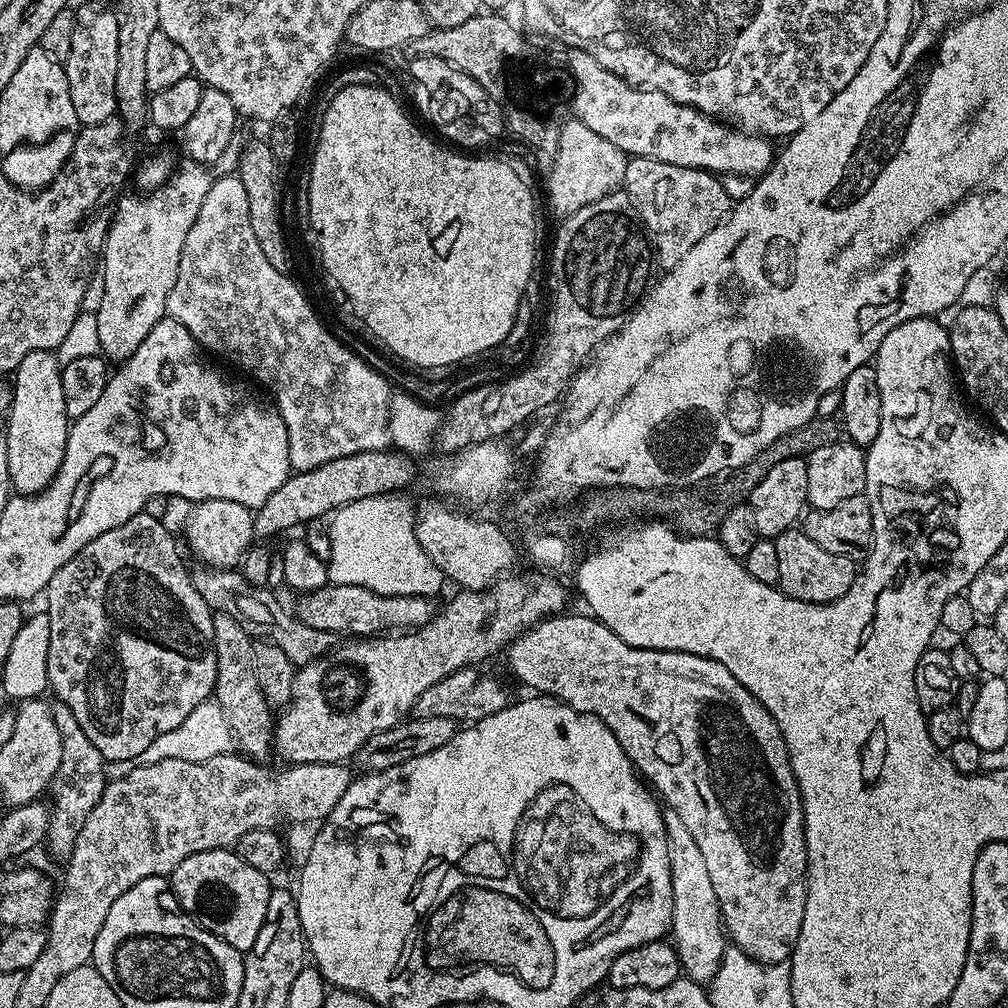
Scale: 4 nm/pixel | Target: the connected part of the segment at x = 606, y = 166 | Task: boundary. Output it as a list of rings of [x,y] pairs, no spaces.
[[[568,118],[563,121],[558,138],[558,150],[551,157],[552,169],[548,172],[548,204],[560,218],[606,198],[623,185],[626,166],[629,162],[627,152],[618,150],[614,142],[602,138],[581,120]]]

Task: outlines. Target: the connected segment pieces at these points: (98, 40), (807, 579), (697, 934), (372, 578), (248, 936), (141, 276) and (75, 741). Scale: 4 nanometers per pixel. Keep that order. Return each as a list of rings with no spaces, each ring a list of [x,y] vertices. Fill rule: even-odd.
[[[84,8],[75,13],[74,38],[70,45],[70,58],[62,63],[66,82],[70,82],[70,102],[78,114],[81,126],[101,124],[117,115],[116,75],[118,74],[119,15],[100,8]]]
[[[799,527],[787,528],[780,536],[775,537],[778,550],[779,589],[790,598],[810,602],[811,604],[829,604],[846,594],[856,581],[858,564],[853,557],[830,554],[830,550],[822,550],[818,542],[814,542]]]
[[[668,810],[663,813],[668,835],[669,886],[672,888],[672,926],[670,940],[674,945],[683,975],[701,986],[714,978],[726,947],[726,929],[720,919],[718,898],[710,883],[706,861],[694,843],[682,818]]]
[[[403,495],[367,496],[358,502],[350,502],[331,513],[332,525],[328,528],[328,552],[326,563],[328,579],[333,585],[362,586],[383,596],[427,596],[436,598],[446,577],[431,558],[422,550],[416,537],[417,513],[403,500]]]
[[[215,848],[205,852],[191,852],[170,874],[170,891],[179,907],[187,912],[196,923],[202,925],[210,934],[222,942],[237,948],[242,954],[249,952],[258,939],[258,930],[266,918],[266,902],[270,902],[273,885],[268,884],[265,873],[254,870],[250,862],[242,862],[235,851],[226,848]]]
[[[181,160],[164,184],[138,196],[121,195],[116,201],[102,249],[104,293],[100,305],[94,308],[100,350],[109,361],[128,360],[167,313],[168,295],[178,278],[186,234],[190,234],[214,179],[205,165]]]
[[[56,702],[51,705],[52,717],[58,726],[58,734],[62,734],[62,762],[54,774],[50,785],[50,826],[46,849],[54,859],[67,862],[72,857],[74,842],[86,822],[90,818],[90,810],[102,798],[106,783],[106,761],[104,755],[82,734],[82,726],[78,726],[78,718],[70,714],[70,706]]]

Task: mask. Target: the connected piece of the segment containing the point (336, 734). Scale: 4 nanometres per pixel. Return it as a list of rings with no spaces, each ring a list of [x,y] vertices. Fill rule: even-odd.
[[[531,570],[532,572],[524,573],[520,578],[510,578],[509,575],[503,575],[495,584],[489,585],[483,592],[470,592],[467,590],[457,591],[456,597],[449,602],[445,608],[441,607],[437,611],[434,619],[426,626],[417,628],[415,630],[405,631],[403,634],[388,634],[383,638],[352,638],[339,648],[333,647],[331,650],[319,656],[314,662],[303,665],[295,673],[295,680],[293,682],[293,696],[292,700],[279,713],[278,719],[274,724],[274,748],[280,756],[289,765],[293,764],[339,764],[341,762],[348,762],[355,757],[359,748],[367,742],[370,738],[374,738],[374,734],[378,734],[382,730],[390,730],[395,724],[401,723],[415,709],[416,703],[420,701],[420,695],[425,690],[430,690],[430,686],[434,686],[434,682],[438,682],[442,678],[446,678],[450,674],[454,674],[463,668],[470,668],[473,666],[483,665],[483,660],[488,660],[496,651],[507,649],[508,645],[513,640],[518,639],[527,628],[532,628],[535,624],[541,624],[543,620],[547,620],[550,616],[561,615],[565,611],[564,608],[568,604],[568,592],[555,580],[555,575],[549,574],[544,570]]]

